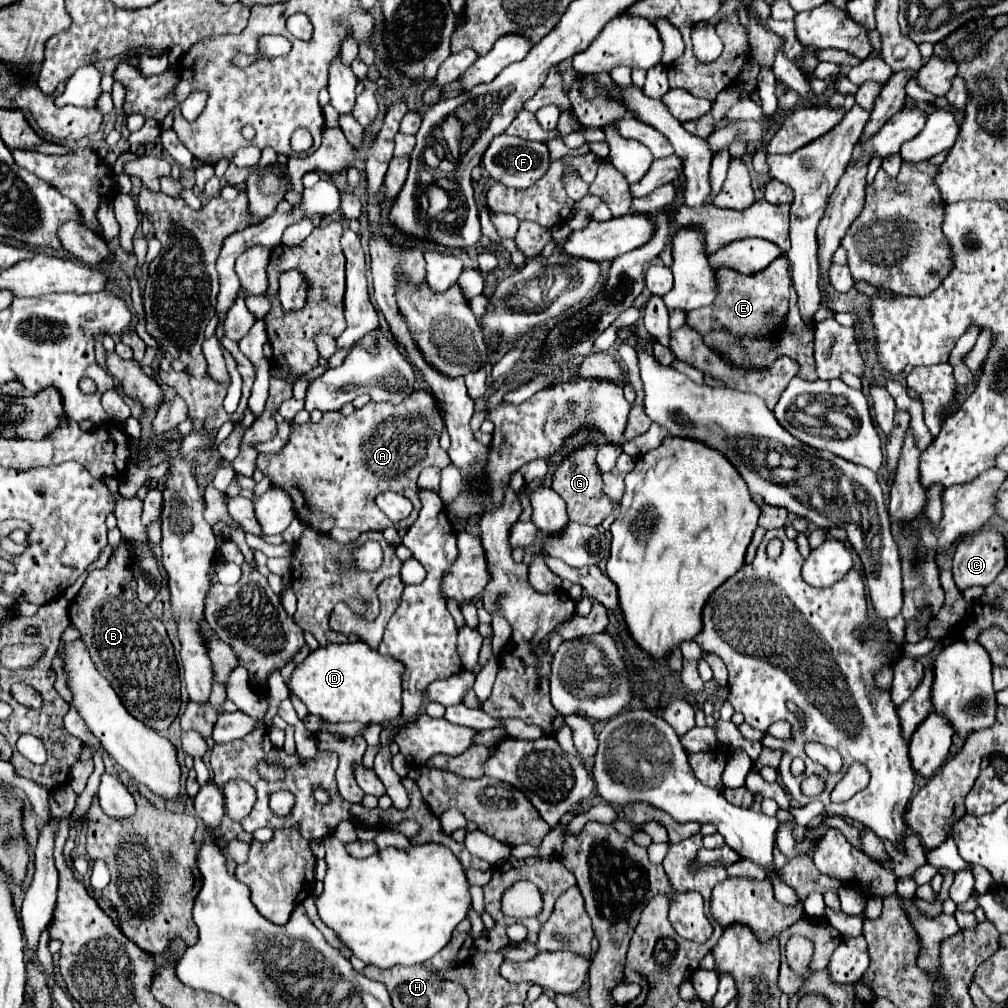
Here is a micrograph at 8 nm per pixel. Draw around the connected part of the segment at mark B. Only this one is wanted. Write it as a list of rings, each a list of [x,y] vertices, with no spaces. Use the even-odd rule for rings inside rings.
[[[122,544],[114,552],[106,568],[92,570],[88,574],[82,590],[70,604],[70,622],[80,630],[82,640],[86,642],[90,656],[94,658],[94,664],[98,666],[98,670],[102,670],[102,674],[106,674],[106,678],[110,678],[110,684],[114,686],[114,690],[118,690],[118,696],[122,698],[126,710],[154,730],[170,728],[180,710],[180,672],[174,648],[166,630],[146,630],[152,622],[152,614],[148,606],[142,604],[136,596],[136,582],[134,576],[130,576],[130,570],[126,570],[126,550],[122,550]]]

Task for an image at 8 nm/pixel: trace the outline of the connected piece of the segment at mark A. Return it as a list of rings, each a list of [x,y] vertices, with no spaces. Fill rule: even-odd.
[[[418,390],[398,406],[390,402],[384,404],[368,402],[366,406],[354,410],[354,414],[350,414],[348,418],[342,416],[340,412],[326,412],[318,424],[306,422],[302,426],[292,426],[286,446],[276,454],[258,454],[256,466],[266,478],[270,478],[272,486],[282,488],[292,498],[296,518],[324,536],[330,536],[332,528],[356,528],[361,533],[383,532],[390,526],[408,528],[412,526],[412,522],[418,518],[420,512],[420,498],[416,486],[418,474],[422,472],[422,468],[428,466],[446,468],[450,464],[448,454],[438,444],[440,430],[442,430],[442,420],[434,406],[434,398],[426,390]],[[386,490],[400,492],[414,504],[414,512],[400,524],[390,522],[374,502],[376,492],[386,492]]]

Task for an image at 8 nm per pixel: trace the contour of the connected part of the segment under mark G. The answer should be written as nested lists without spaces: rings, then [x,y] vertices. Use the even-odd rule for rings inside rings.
[[[588,442],[582,448],[574,450],[570,456],[562,460],[562,464],[552,474],[552,488],[564,498],[568,506],[568,516],[572,522],[598,526],[608,514],[614,514],[614,502],[602,492],[602,474],[596,464],[596,442]]]

